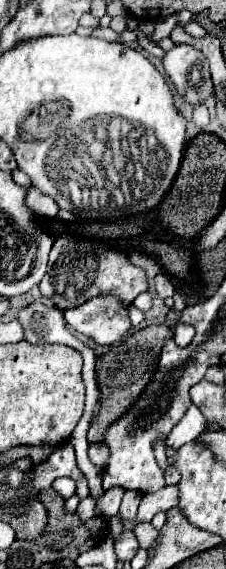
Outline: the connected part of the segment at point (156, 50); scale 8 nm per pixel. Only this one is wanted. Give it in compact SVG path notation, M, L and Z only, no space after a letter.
M136 27L133 31L138 35L139 45L141 45L141 47L143 47L145 51L149 51L151 55L157 55L157 57L163 57L163 53L165 53L165 51L163 51L163 49L159 47L159 45L155 45L155 43L151 43L151 41L149 41L149 39L147 39L147 37L145 37L139 31L138 27Z

